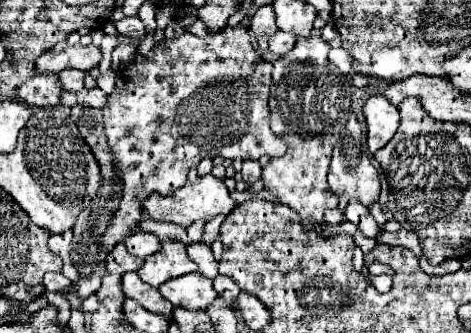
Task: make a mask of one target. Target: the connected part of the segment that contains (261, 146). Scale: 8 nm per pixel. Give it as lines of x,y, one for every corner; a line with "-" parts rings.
227,25
227,27
221,29
219,33
207,35
207,37
195,37
193,33
185,31
181,37
177,37
177,39
165,39
165,41
161,41
156,44
156,46
155,51
161,51
161,49
163,49
165,53
149,53
147,57
135,55
135,59
133,59
125,69
119,71
117,83
115,83
115,91
113,91
111,95
107,95
107,103
105,103
105,109
103,109
103,113
105,113
105,115
103,115
103,119
105,119
105,133
107,133
109,145
111,145
111,149
113,149
115,171
117,171
117,175
123,179
123,195
121,195
121,199
119,199
119,211
113,215
111,225
107,227
107,231
105,231
105,235
103,235
101,251
99,251
99,263
95,265
95,273
93,273
91,277
81,275
81,279
79,279
77,293
79,293
81,299
85,299
85,297
89,297
91,293
97,293
97,291
99,291
99,287
101,287
101,277
103,277
103,273
105,273
105,257
107,257
109,251
121,241
121,237
131,235
133,229
137,227
137,223
143,219
143,207
141,207
141,203
149,197
149,193
153,193
153,191
159,191
161,195
173,193
175,189
179,189
179,187
185,183
187,171
189,171
191,167
199,165
199,161
205,159
205,157
211,157
211,159
215,159
215,157
223,157
223,159
235,159
235,157
239,157
239,159
259,159
261,155
281,157
281,155
285,153
285,149
287,149
285,141
283,141
281,137
277,137
277,135
271,131
271,127
269,127
269,105
267,105
267,101
269,101
269,87
271,87
271,69
273,69
273,65
267,63
267,61
257,53
257,49
255,49
255,45
253,45
253,41
251,41
249,29
245,29
243,25
235,25
235,27
229,27
229,25

